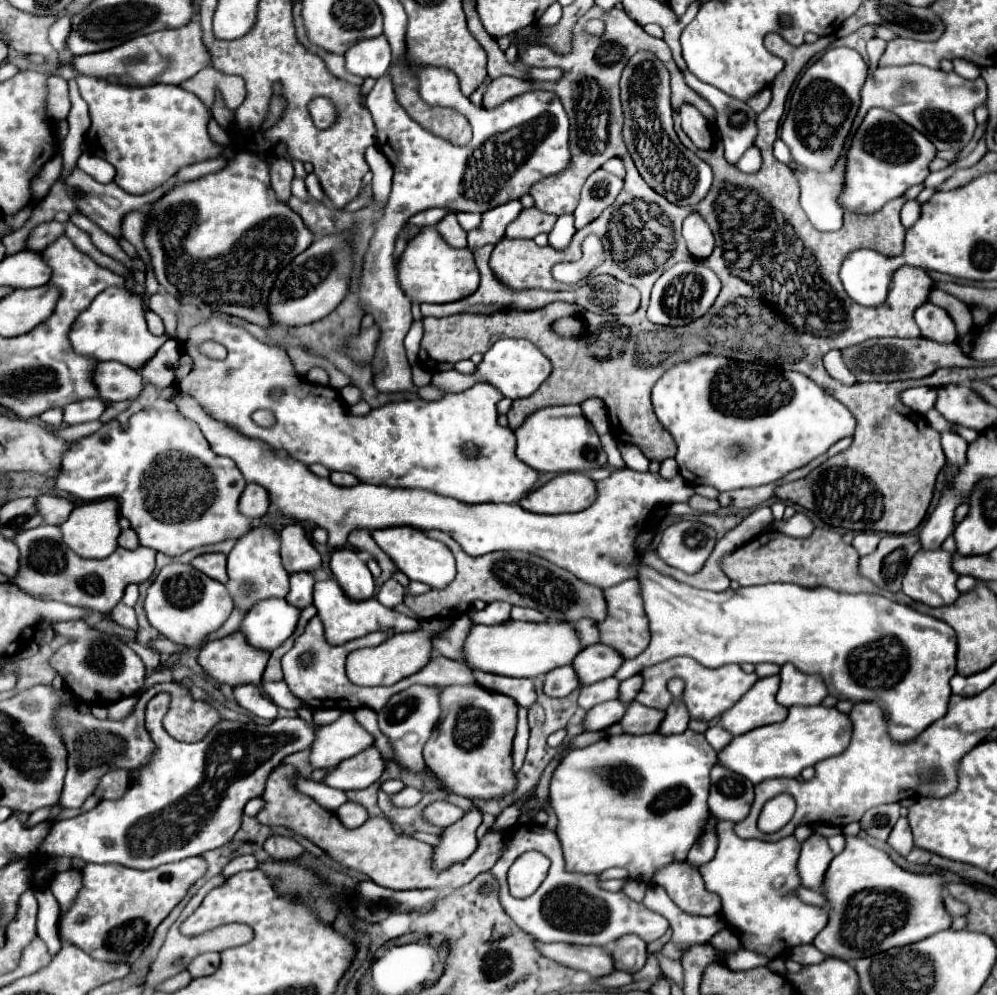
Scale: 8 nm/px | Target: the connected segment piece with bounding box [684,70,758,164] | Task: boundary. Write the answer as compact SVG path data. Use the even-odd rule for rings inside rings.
M688 70L684 72L686 84L696 90L702 98L706 98L716 110L716 126L720 130L720 138L724 144L724 158L730 164L736 164L740 156L754 144L758 134L756 128L756 112L742 100L736 100L722 90L700 82Z

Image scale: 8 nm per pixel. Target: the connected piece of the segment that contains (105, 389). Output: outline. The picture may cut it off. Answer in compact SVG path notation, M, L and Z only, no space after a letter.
M98 362L94 384L102 400L134 400L142 392L142 376L118 362Z

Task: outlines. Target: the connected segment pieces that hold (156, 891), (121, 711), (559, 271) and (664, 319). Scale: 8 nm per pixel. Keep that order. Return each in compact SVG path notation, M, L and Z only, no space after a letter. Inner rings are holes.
M200 856L162 864L152 870L134 870L122 864L88 864L82 870L84 886L70 912L62 916L58 936L82 948L96 960L134 964L152 940L156 926L204 872L206 862Z
M128 696L128 698L114 702L112 706L108 706L108 718L124 718L132 710L132 702L136 700L138 700L136 696Z
M572 262L572 264L556 264L552 268L552 276L556 280L560 280L560 282L566 282L566 284L576 284L582 278L586 278L586 276L582 276L582 270L578 268L576 262Z
M678 262L670 270L666 270L654 284L650 304L648 304L648 320L664 326L684 326L692 320L700 318L716 300L720 292L718 276L702 266L700 262Z

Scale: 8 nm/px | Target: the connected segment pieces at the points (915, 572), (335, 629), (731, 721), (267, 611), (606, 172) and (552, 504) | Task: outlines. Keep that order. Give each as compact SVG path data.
M942 548L916 552L902 580L902 592L934 608L952 604L958 598L956 580L960 578L952 570L952 560L954 554Z
M322 580L316 582L314 586L314 606L318 608L318 616L324 624L324 632L326 632L326 640L330 644L344 644L350 642L354 638L362 638L370 632L386 632L386 634L398 634L398 632L412 632L420 628L420 622L416 618L404 616L392 608L382 606L376 598L368 598L368 600L350 600L340 584L336 580Z
M780 676L760 678L750 692L746 692L730 710L722 714L722 728L726 728L732 736L746 734L754 728L782 722L788 716L788 708L776 702Z
M260 600L246 614L240 630L246 634L252 646L274 650L296 628L300 610L286 600Z
M612 158L596 170L582 188L580 204L574 212L576 230L596 220L604 208L608 208L624 186L625 166L620 158Z
M580 472L560 474L542 488L526 494L518 504L536 514L582 512L596 500L596 484Z

